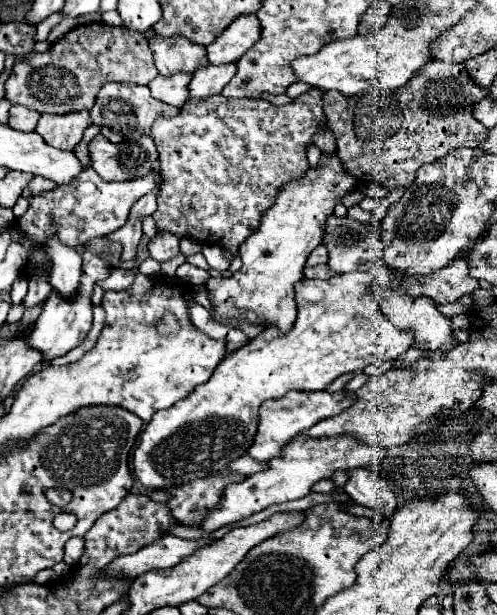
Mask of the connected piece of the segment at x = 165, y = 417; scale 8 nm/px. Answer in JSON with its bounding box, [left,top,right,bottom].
[132,266,414,488]

